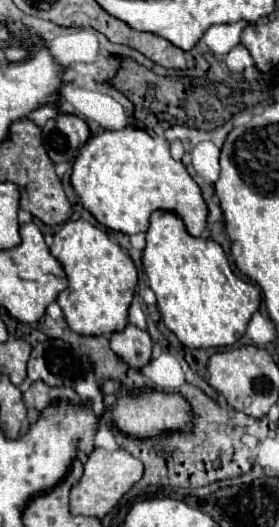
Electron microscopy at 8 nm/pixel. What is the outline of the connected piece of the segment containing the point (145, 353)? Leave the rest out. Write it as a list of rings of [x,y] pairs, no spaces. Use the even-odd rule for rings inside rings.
[[[127,324],[125,330],[111,334],[111,350],[131,368],[141,368],[151,360],[151,338],[145,330]]]

